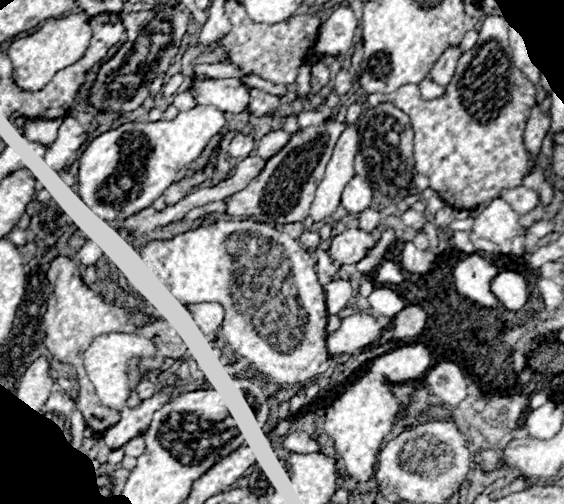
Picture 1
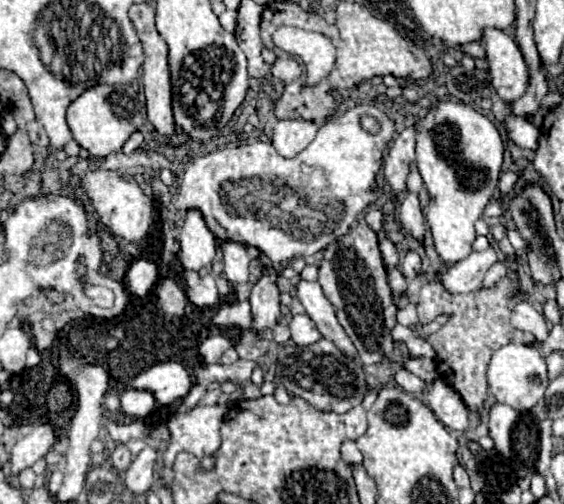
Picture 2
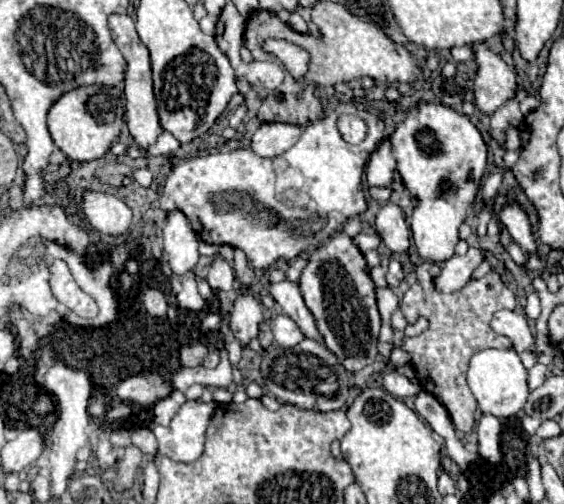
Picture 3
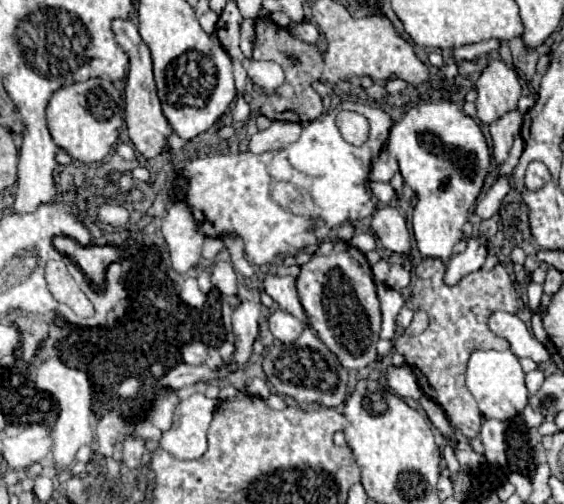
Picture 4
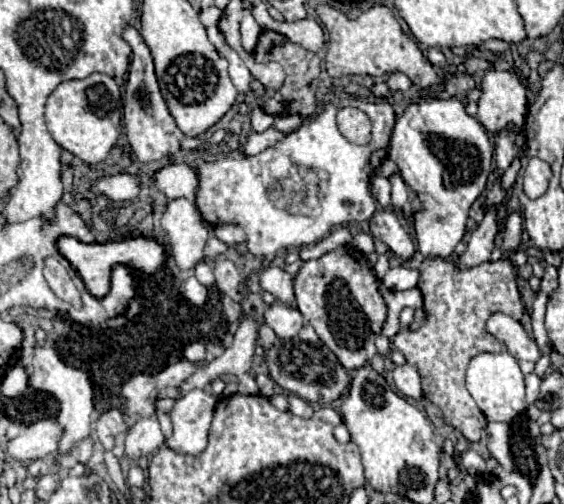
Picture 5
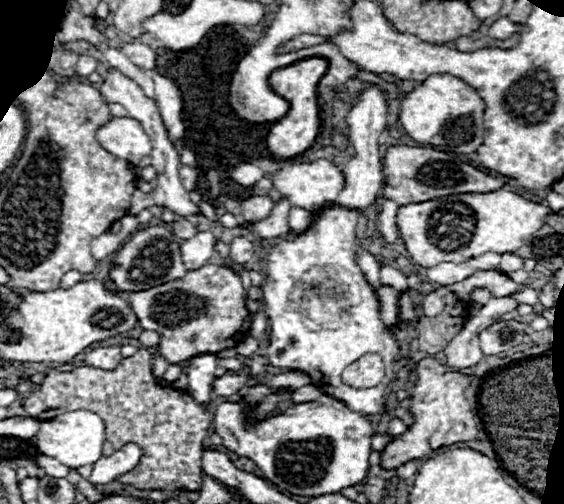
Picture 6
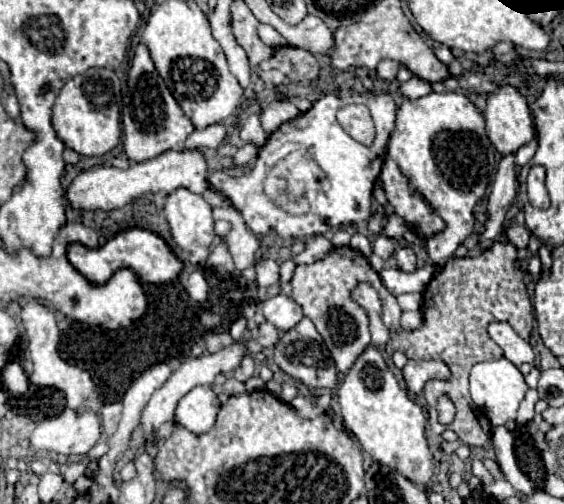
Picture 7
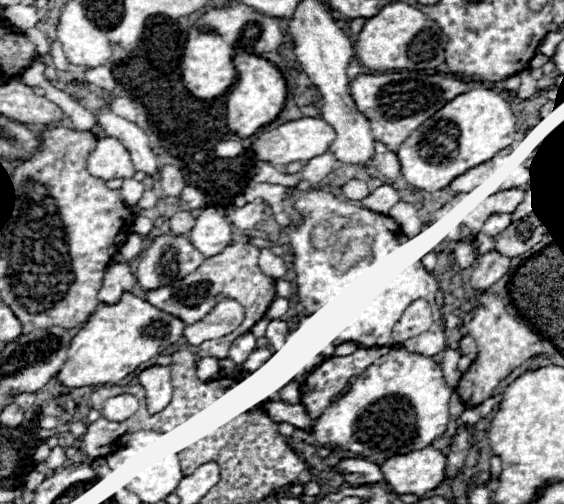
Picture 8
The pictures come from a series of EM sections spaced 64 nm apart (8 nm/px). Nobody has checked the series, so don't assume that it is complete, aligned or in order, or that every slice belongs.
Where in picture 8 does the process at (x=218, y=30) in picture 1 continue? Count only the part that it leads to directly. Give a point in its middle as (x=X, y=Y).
(x=191, y=489)

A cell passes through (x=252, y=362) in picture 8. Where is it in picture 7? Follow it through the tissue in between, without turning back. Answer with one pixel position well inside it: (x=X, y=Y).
(x=405, y=257)

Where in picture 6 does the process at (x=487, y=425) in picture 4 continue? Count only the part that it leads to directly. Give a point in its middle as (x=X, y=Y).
(x=21, y=428)

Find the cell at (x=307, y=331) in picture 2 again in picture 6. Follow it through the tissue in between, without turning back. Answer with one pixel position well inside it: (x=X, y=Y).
(x=195, y=252)

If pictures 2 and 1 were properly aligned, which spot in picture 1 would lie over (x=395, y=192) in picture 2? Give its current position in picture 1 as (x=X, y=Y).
(x=191, y=200)

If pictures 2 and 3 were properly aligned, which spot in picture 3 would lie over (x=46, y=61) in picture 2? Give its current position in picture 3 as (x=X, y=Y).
(x=26, y=69)

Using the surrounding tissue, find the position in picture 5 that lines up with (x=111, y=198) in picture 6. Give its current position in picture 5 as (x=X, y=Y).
(x=255, y=414)

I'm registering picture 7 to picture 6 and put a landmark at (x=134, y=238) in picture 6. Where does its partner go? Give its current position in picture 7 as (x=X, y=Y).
(x=288, y=381)

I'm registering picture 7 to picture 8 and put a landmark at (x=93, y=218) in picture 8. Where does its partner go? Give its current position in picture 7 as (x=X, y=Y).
(x=257, y=424)

